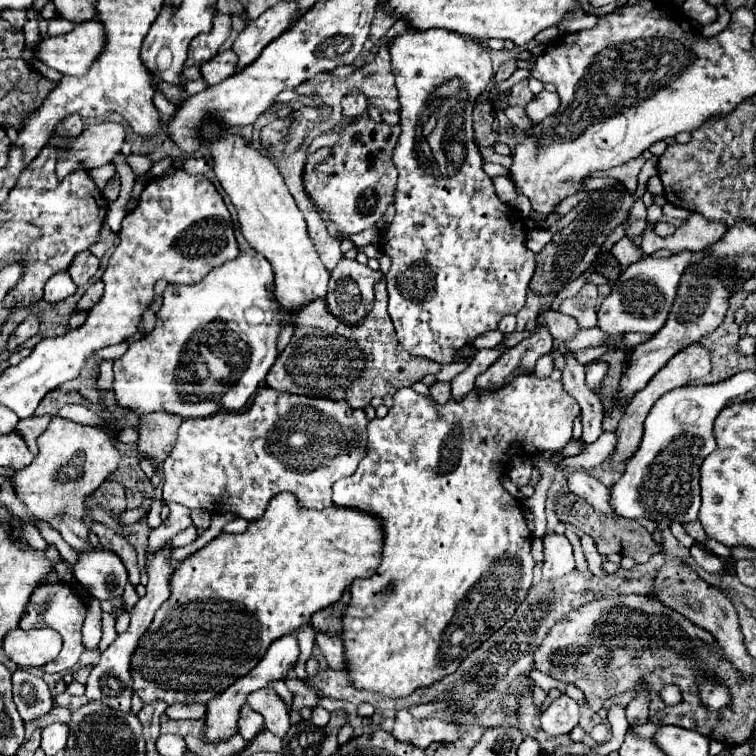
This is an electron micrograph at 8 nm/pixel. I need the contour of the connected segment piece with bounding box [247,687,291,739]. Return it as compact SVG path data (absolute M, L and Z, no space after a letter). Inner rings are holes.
M263 687L255 693L247 695L247 703L263 715L265 719L265 729L269 729L273 735L277 735L279 739L285 739L291 723L289 723L289 711L285 707L285 703L279 699L279 695L269 689Z

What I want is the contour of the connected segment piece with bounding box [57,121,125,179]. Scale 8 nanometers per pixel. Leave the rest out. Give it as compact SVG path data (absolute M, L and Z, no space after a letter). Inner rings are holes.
M103 121L85 129L75 143L65 145L67 153L59 153L57 175L63 179L67 173L73 171L75 165L83 165L85 169L101 167L121 151L125 141L125 127L117 121Z

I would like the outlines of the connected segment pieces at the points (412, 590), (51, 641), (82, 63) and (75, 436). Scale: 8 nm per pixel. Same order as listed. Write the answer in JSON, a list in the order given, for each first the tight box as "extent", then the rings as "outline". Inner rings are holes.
[{"extent":[333,375,581,697],"outline":[[[519,375],[515,377],[509,385],[497,389],[497,391],[487,391],[475,387],[469,391],[461,401],[449,399],[445,405],[435,403],[435,399],[415,393],[413,389],[399,389],[393,395],[393,407],[389,409],[387,417],[379,419],[375,417],[369,421],[367,427],[367,453],[361,459],[357,471],[333,485],[333,503],[339,507],[353,507],[361,511],[375,513],[383,519],[385,527],[385,547],[383,547],[383,561],[377,567],[375,575],[369,579],[355,579],[351,585],[351,601],[347,607],[347,613],[343,615],[343,643],[347,651],[347,669],[349,669],[349,679],[353,681],[355,687],[359,689],[369,689],[369,691],[381,691],[387,697],[405,697],[417,687],[427,687],[441,679],[441,675],[453,673],[459,663],[475,651],[481,643],[485,643],[495,631],[499,631],[517,611],[517,607],[525,601],[531,583],[533,583],[533,569],[535,569],[535,559],[531,555],[531,531],[527,527],[525,511],[505,487],[503,487],[503,477],[507,473],[507,463],[515,455],[525,455],[525,453],[541,453],[541,451],[555,451],[563,447],[571,439],[573,431],[573,421],[581,413],[579,403],[565,391],[561,381],[553,379],[539,379],[535,375]]]},{"extent":[3,627,61,667],"outline":[[[47,627],[39,631],[15,629],[7,633],[3,651],[19,667],[43,667],[59,655],[61,639],[57,631],[51,631]]]},{"extent":[39,21,107,77],"outline":[[[101,21],[83,23],[73,31],[57,37],[47,37],[39,45],[39,59],[63,75],[83,77],[103,53],[107,43]]]},{"extent":[13,407,121,553],"outline":[[[103,407],[105,419],[101,425],[81,425],[71,423],[63,417],[53,417],[43,437],[37,439],[39,453],[31,465],[17,471],[13,477],[15,493],[25,501],[29,515],[51,523],[63,539],[79,553],[93,551],[89,543],[89,529],[83,525],[81,517],[85,515],[83,501],[93,493],[121,463],[121,451],[117,449],[117,423],[113,413]],[[37,495],[37,497],[29,497]]]}]

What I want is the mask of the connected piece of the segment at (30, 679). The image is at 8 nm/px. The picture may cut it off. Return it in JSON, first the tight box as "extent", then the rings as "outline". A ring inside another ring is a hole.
{"extent":[13,669,53,721],"outline":[[[17,669],[13,673],[13,701],[23,721],[39,719],[53,707],[53,697],[47,683],[25,669]]]}

